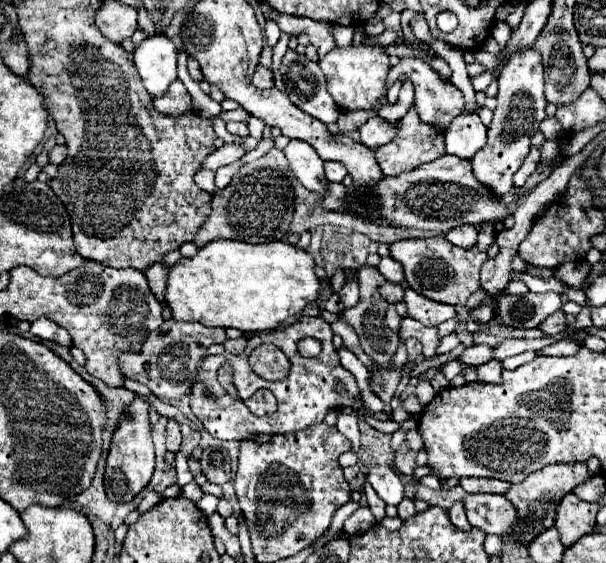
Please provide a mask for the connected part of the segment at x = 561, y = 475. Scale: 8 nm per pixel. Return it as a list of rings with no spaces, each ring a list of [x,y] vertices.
[[[551,465],[547,469],[541,469],[539,473],[531,473],[527,481],[521,481],[519,485],[511,485],[509,493],[505,497],[511,501],[515,513],[517,513],[517,527],[513,529],[511,541],[529,545],[537,535],[541,535],[545,529],[555,525],[555,513],[561,499],[571,493],[579,483],[587,481],[587,465]]]

